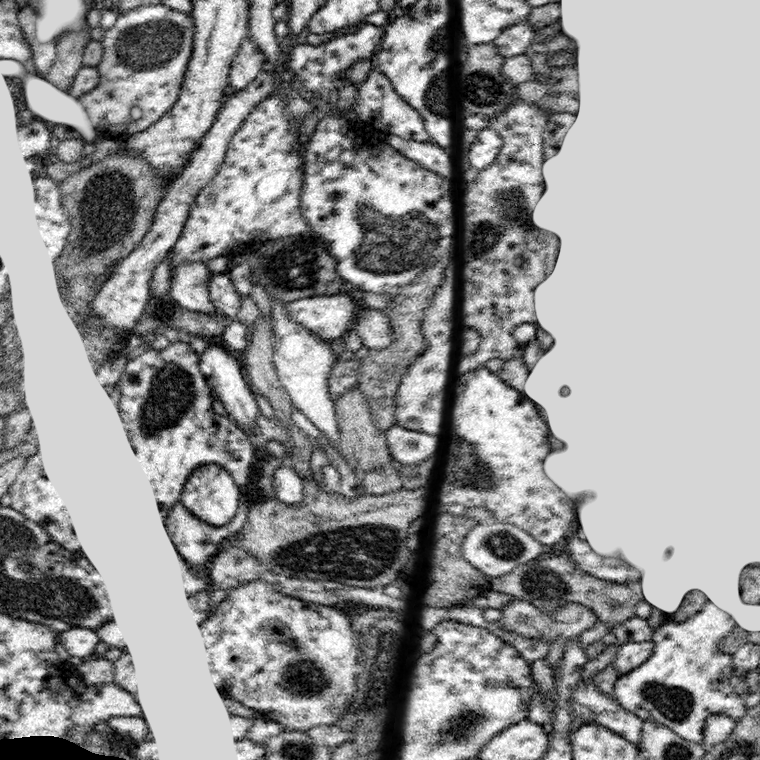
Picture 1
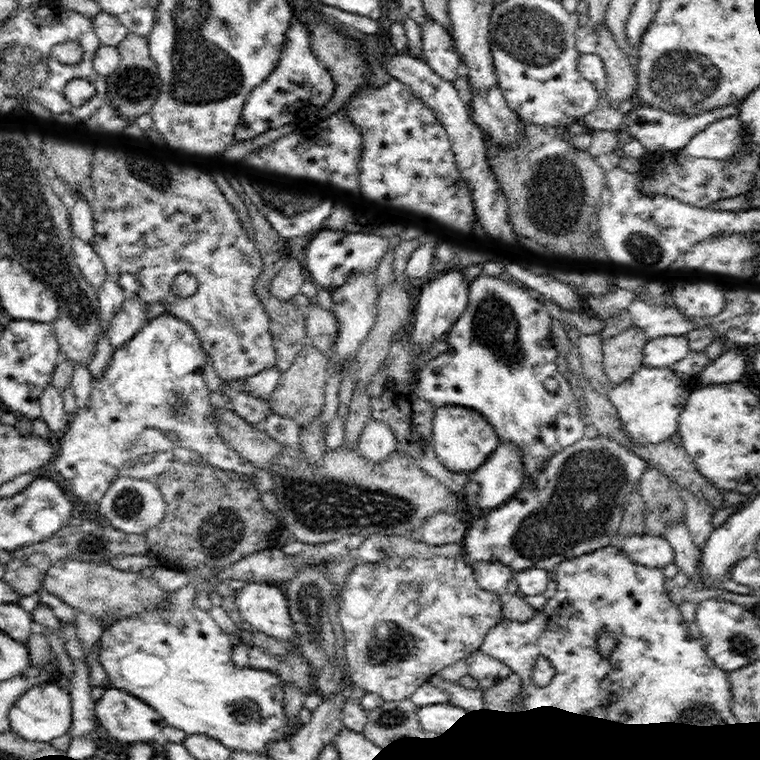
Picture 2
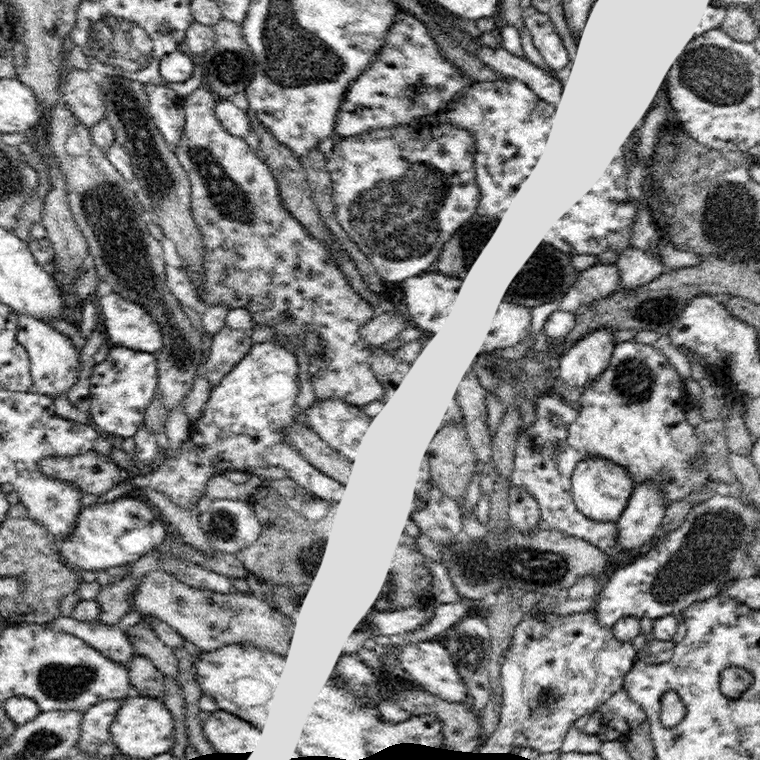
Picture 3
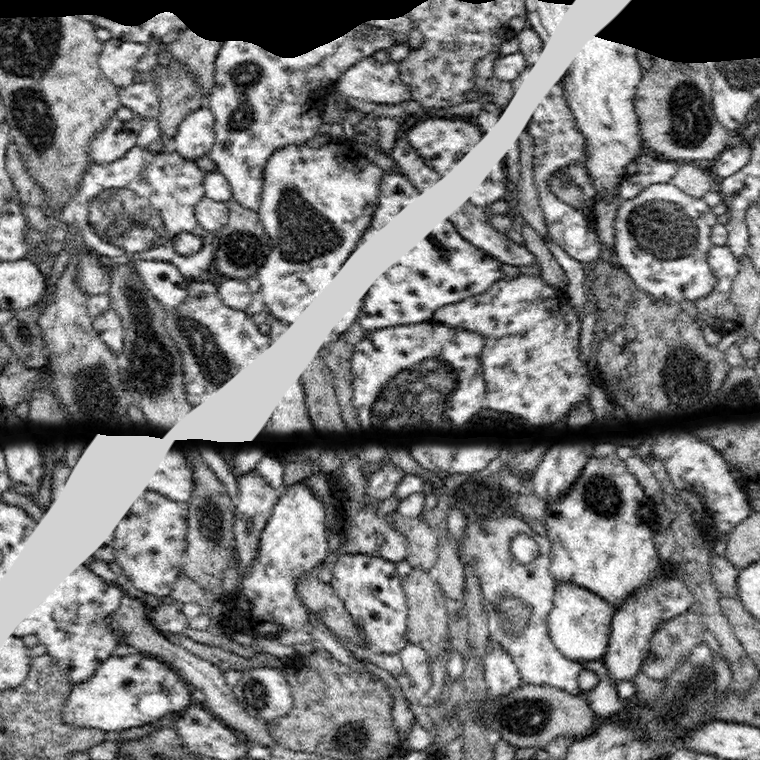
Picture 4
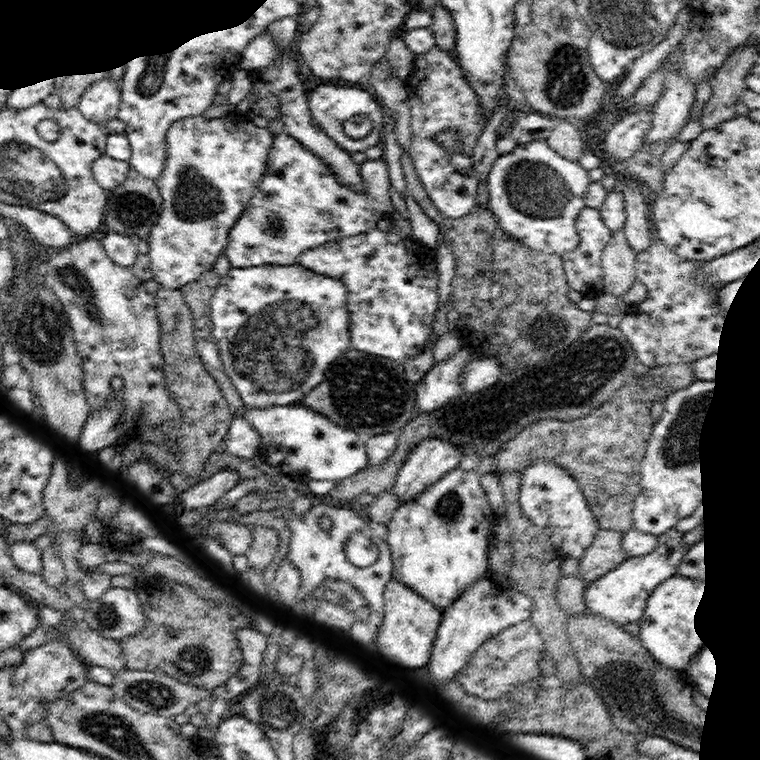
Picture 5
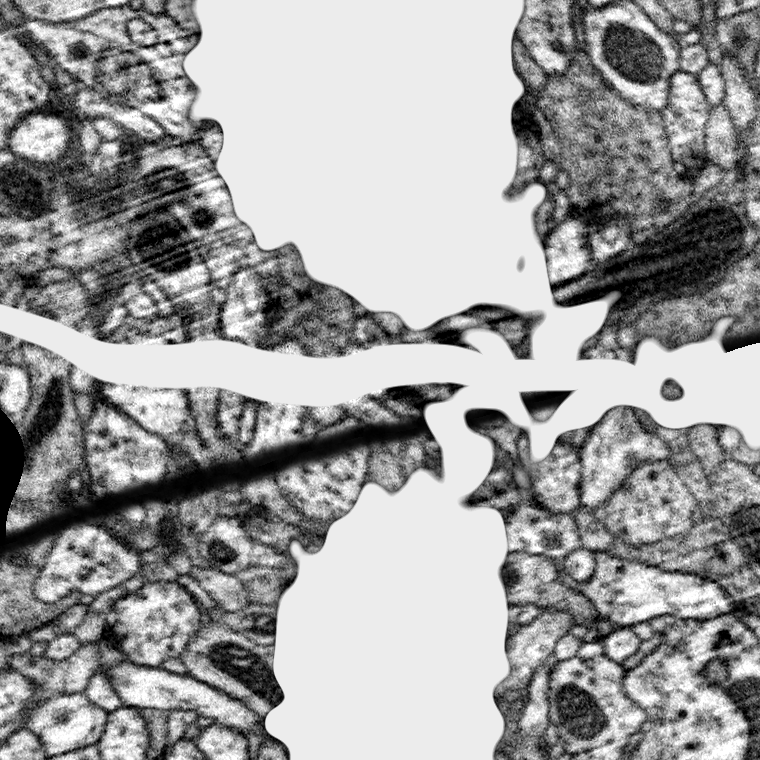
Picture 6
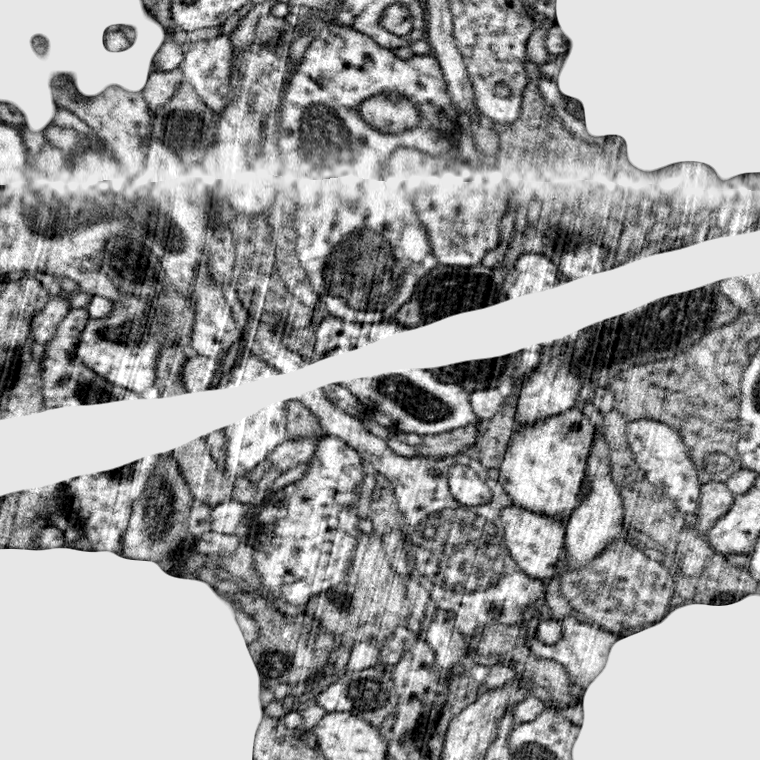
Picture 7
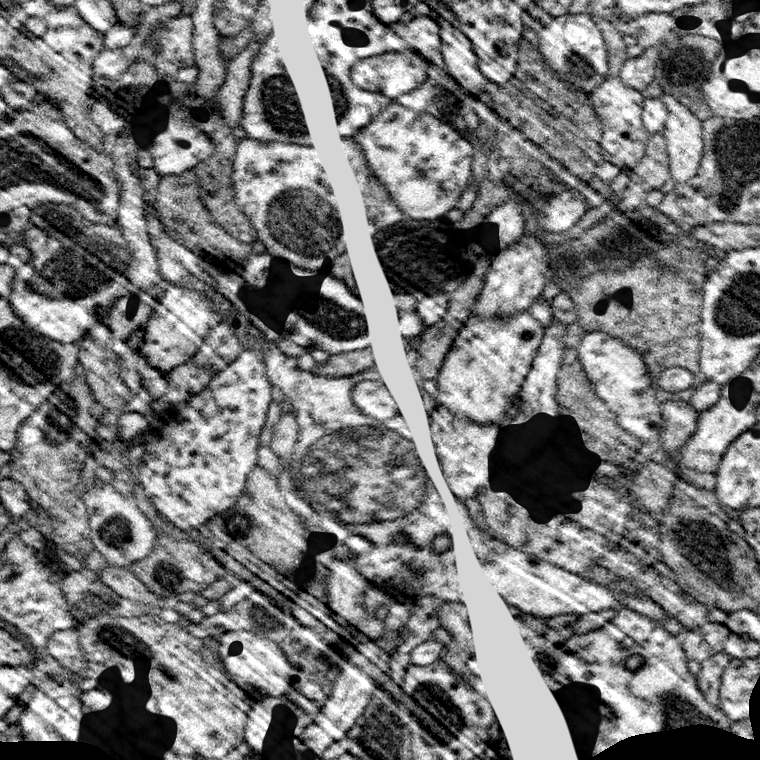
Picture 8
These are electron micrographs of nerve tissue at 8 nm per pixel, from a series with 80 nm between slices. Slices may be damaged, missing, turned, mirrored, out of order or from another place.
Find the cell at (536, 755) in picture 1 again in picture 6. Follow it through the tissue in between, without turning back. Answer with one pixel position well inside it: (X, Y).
(224, 747)

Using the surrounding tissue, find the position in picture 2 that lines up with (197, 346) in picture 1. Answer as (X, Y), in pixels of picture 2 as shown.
(468, 283)

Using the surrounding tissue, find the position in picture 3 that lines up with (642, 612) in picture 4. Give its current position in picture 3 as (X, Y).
(661, 474)

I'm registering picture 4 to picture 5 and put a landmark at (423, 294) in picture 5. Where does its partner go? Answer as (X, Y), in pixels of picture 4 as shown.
(557, 346)

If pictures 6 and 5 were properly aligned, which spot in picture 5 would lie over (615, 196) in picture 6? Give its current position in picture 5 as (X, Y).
(502, 323)

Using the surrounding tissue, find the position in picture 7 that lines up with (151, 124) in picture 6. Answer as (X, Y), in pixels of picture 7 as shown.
(100, 138)

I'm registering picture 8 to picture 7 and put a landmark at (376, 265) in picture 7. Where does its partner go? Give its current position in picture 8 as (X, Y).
(314, 218)

